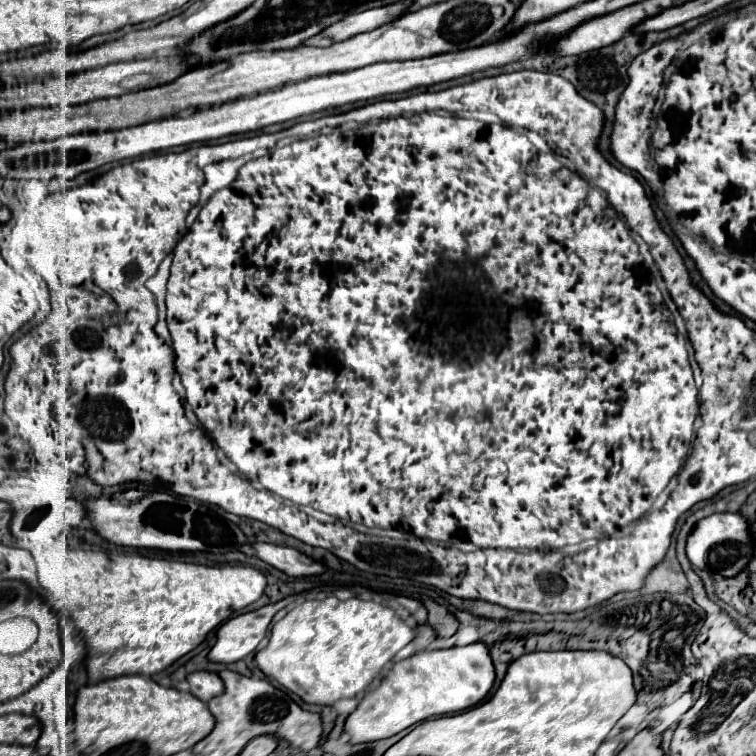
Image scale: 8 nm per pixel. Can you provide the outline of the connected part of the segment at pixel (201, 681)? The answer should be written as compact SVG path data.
M193 672L187 680L191 684L191 694L201 702L209 702L223 692L223 680L215 672Z

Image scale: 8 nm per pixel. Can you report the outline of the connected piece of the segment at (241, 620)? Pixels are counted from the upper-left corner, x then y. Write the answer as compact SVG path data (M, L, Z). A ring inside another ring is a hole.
M285 598L277 604L257 608L253 612L239 614L235 618L223 622L217 630L217 642L207 654L209 662L231 664L231 662L243 660L247 654L255 652L257 644L267 634L267 626L269 626L271 618L287 604L289 604L289 598Z

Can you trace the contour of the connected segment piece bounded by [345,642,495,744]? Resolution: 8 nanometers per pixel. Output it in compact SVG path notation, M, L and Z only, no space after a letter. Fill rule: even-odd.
M410 642L395 655L393 661L393 668L379 688L367 692L355 712L345 720L345 732L351 736L351 744L383 740L431 716L463 712L479 704L495 680L489 650L483 642L436 650L419 650ZM467 648L469 654L455 652Z

